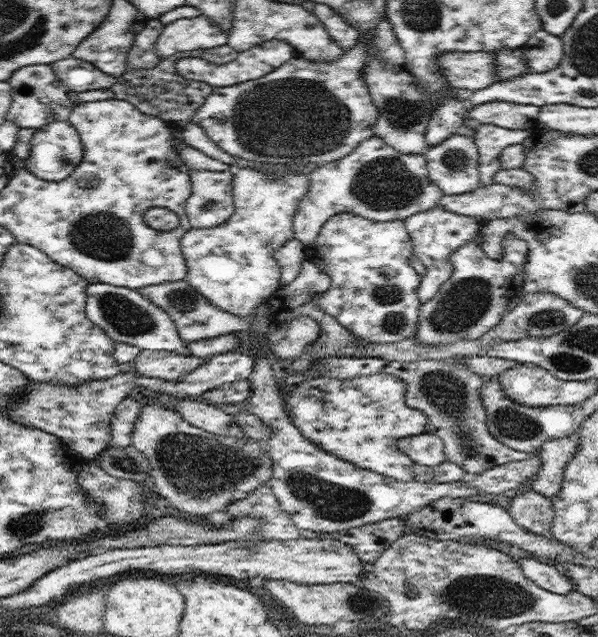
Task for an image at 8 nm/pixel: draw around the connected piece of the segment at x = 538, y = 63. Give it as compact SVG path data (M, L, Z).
M545 29L535 31L520 48L530 72L552 71L562 61L562 38L548 33Z

